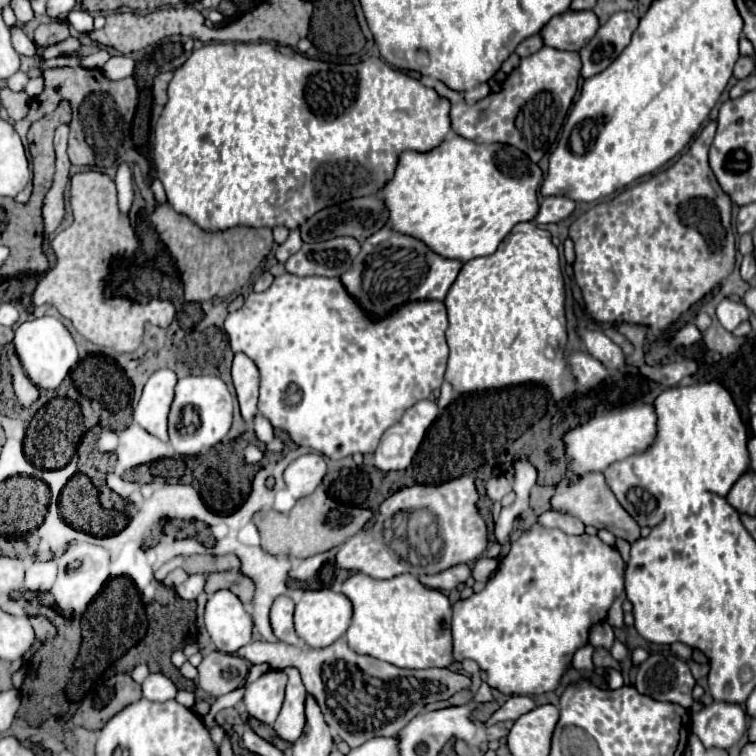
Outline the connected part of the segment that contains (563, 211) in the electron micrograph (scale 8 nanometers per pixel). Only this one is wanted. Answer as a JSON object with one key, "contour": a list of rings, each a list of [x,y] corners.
{"contour":[[[546,196],[540,204],[540,212],[536,216],[536,224],[550,224],[568,218],[574,212],[574,202],[566,196]]]}

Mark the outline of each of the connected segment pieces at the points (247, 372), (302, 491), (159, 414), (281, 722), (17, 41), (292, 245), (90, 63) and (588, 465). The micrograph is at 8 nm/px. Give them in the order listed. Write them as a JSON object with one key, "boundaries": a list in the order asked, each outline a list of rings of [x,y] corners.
{"boundaries":[[[[238,352],[234,356],[234,364],[232,364],[232,380],[236,386],[236,396],[240,402],[240,410],[244,420],[252,422],[252,418],[256,416],[258,408],[258,368],[256,364],[252,364],[250,356],[244,356],[242,352]]],[[[316,452],[296,458],[284,472],[286,486],[296,500],[312,494],[324,476],[326,476],[326,462]]],[[[156,370],[146,382],[138,408],[134,410],[134,422],[164,442],[168,442],[168,412],[174,400],[176,380],[178,376],[172,370]]],[[[286,668],[288,674],[288,686],[286,686],[286,700],[284,706],[274,722],[276,734],[286,742],[296,742],[306,726],[306,688],[300,680],[300,674],[296,668]]],[[[10,26],[10,34],[12,34],[12,46],[16,48],[18,54],[24,54],[24,56],[34,56],[36,48],[32,44],[32,40],[28,38],[28,34],[24,32],[22,26]]],[[[292,230],[290,236],[288,236],[288,240],[276,248],[276,260],[284,264],[288,260],[288,256],[292,256],[292,254],[296,254],[300,250],[300,246],[302,246],[300,230]]],[[[102,48],[102,50],[98,50],[98,52],[92,54],[92,56],[84,56],[84,58],[80,60],[80,66],[82,66],[82,68],[102,68],[102,66],[108,62],[108,58],[110,58],[110,54]]],[[[642,404],[642,406],[630,406],[612,410],[606,416],[592,418],[584,426],[578,426],[570,430],[564,436],[566,452],[572,458],[572,470],[574,472],[602,472],[610,464],[624,460],[626,456],[640,454],[652,446],[656,440],[656,410],[654,404]]]]}

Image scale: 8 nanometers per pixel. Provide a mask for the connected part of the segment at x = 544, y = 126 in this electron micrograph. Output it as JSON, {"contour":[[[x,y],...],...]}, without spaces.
{"contour":[[[544,46],[540,52],[522,58],[518,70],[514,70],[502,84],[500,94],[488,94],[476,104],[468,104],[464,95],[448,90],[444,83],[432,77],[422,76],[423,85],[433,88],[450,101],[450,122],[458,136],[472,142],[500,142],[520,148],[532,162],[540,162],[544,154],[556,142],[556,136],[566,120],[568,108],[574,100],[580,80],[580,54],[562,52]]]}

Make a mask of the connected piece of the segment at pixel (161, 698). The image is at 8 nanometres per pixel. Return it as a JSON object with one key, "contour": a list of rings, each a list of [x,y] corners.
{"contour":[[[150,674],[144,682],[142,682],[142,694],[146,700],[154,700],[154,702],[166,702],[176,698],[178,688],[174,686],[174,682],[170,678],[166,678],[164,674]]]}

